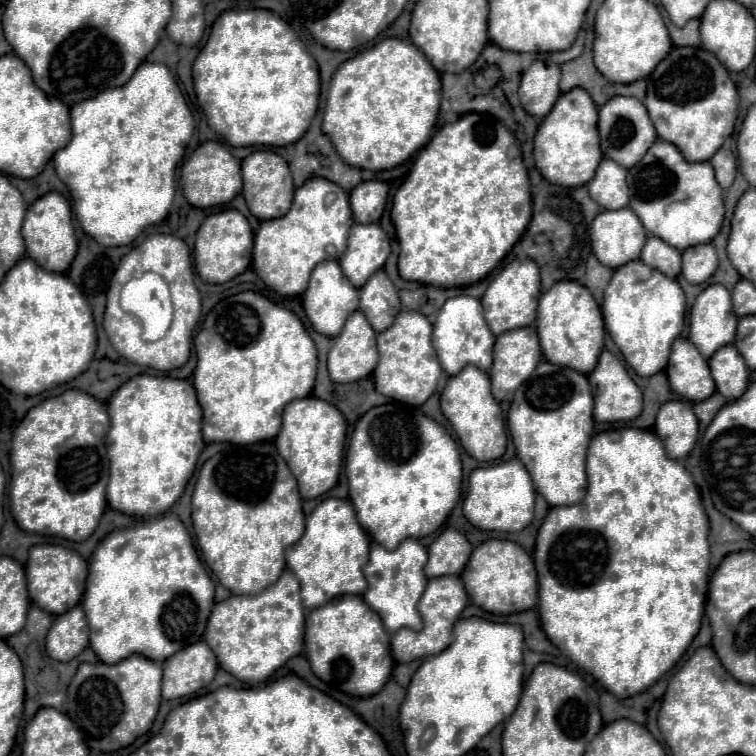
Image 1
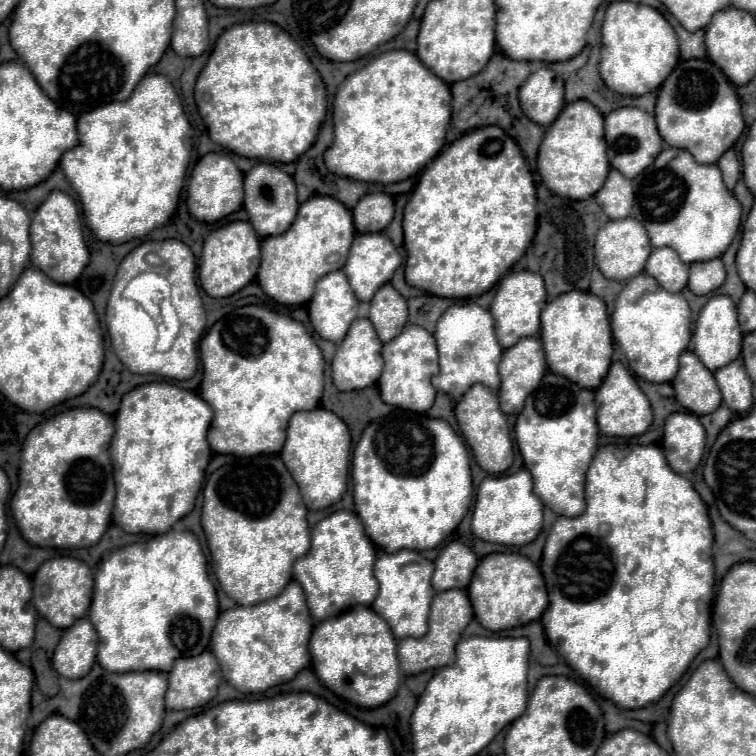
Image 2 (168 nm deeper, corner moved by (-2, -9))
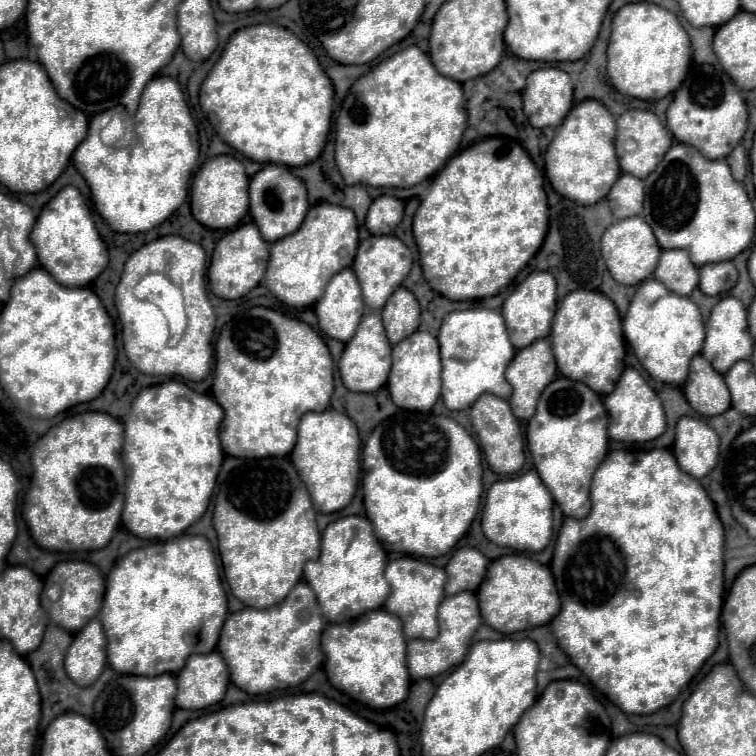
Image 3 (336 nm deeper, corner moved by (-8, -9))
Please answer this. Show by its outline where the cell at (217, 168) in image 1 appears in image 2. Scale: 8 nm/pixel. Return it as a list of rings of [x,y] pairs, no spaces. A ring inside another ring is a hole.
[[[216,152],[206,154],[204,158],[198,160],[198,164],[194,166],[188,178],[188,186],[186,186],[188,212],[202,222],[216,222],[220,218],[230,216],[242,206],[242,198],[244,198],[242,184],[244,184],[244,174],[226,154],[216,154]]]

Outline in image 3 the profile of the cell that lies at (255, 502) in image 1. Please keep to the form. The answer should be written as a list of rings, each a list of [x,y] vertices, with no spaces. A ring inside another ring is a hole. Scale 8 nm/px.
[[[262,458],[238,462],[238,468],[230,470],[226,478],[218,482],[212,524],[218,534],[218,552],[222,558],[226,582],[232,594],[252,608],[270,608],[282,602],[290,588],[302,578],[304,564],[320,556],[316,510],[290,458]]]

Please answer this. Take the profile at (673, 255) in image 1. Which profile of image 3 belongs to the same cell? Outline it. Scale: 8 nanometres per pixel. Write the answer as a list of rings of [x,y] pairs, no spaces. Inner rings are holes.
[[[662,250],[662,256],[660,256],[660,262],[656,266],[654,278],[658,282],[666,284],[666,288],[670,288],[672,292],[676,292],[680,296],[690,296],[692,290],[698,286],[698,268],[690,262],[686,250]]]

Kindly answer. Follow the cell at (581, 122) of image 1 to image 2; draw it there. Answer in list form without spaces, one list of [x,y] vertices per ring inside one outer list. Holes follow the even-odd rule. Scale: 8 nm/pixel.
[[[588,100],[566,104],[564,112],[560,112],[556,122],[546,130],[538,150],[538,174],[542,176],[542,182],[558,196],[586,200],[602,188],[608,170],[610,164],[604,144],[604,116]]]

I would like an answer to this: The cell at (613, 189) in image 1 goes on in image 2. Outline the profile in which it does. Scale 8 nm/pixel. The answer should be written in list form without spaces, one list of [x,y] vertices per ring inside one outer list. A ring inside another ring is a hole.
[[[610,170],[604,188],[596,192],[594,200],[600,204],[608,218],[626,218],[634,204],[634,190],[632,180],[624,178],[620,172]]]

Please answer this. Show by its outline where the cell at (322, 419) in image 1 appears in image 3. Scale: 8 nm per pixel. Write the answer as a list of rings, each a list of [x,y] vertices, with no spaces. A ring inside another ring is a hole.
[[[336,410],[306,412],[298,424],[298,442],[292,450],[292,464],[298,468],[302,482],[306,484],[314,509],[324,514],[346,508],[360,480],[360,452],[362,442],[356,424]]]

